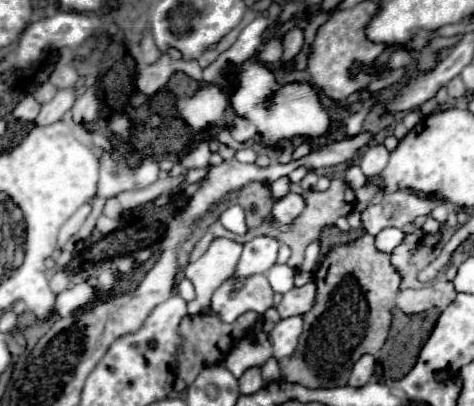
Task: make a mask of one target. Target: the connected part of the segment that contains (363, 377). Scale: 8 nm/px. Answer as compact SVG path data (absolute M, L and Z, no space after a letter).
M371 355L361 357L361 359L355 363L353 371L351 371L349 385L351 385L351 387L363 387L363 385L369 383L369 379L373 377L373 373L375 373L375 357L371 357Z

